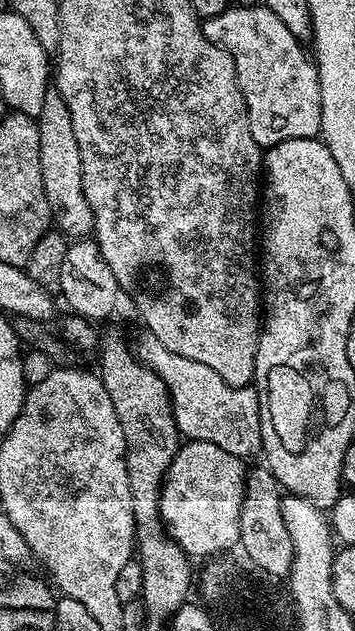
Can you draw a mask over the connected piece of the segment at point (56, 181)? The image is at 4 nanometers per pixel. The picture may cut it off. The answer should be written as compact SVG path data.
M56 88L49 89L47 96L43 96L43 108L35 121L39 128L39 168L43 168L43 192L47 196L52 225L70 240L88 238L93 234L93 213L91 204L87 204L87 196L83 196L83 160L79 156L79 140L75 140L75 127L71 124L67 100L63 100Z

